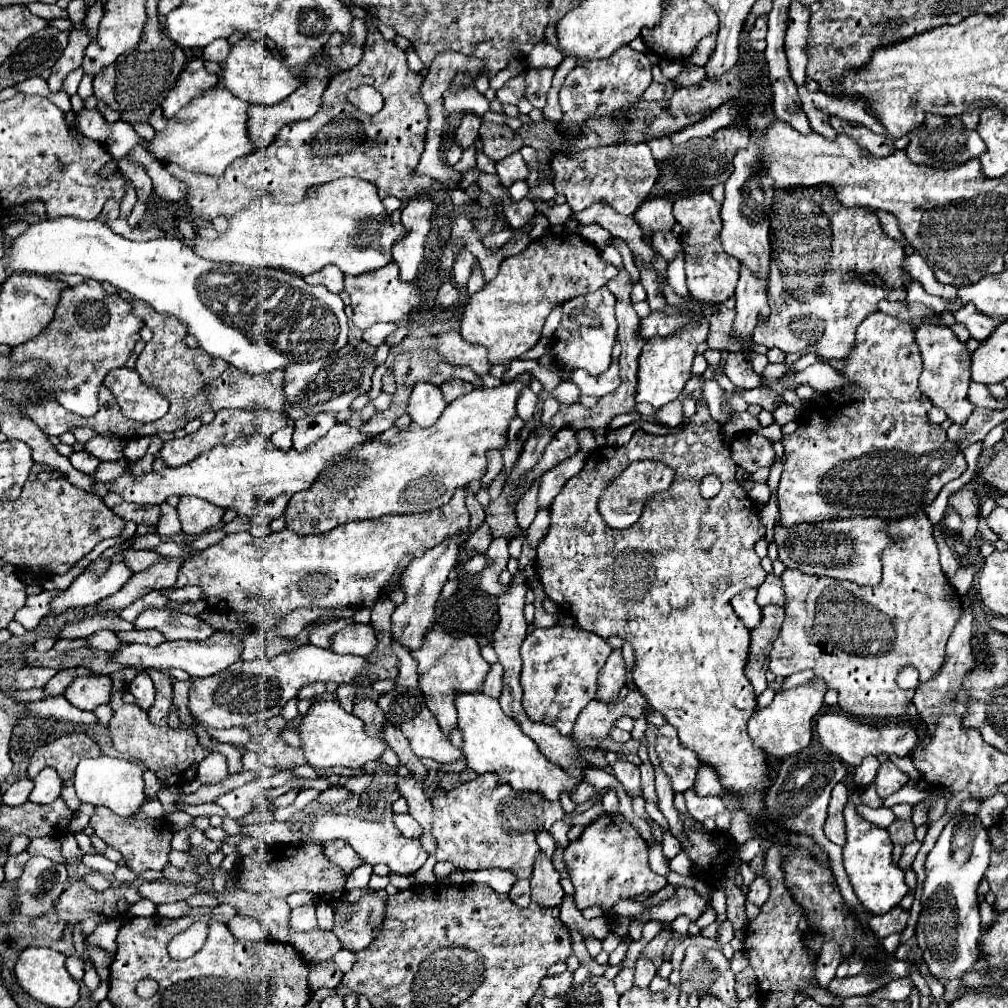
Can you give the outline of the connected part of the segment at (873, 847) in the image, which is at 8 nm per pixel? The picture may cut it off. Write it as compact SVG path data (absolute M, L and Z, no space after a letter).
M848 798L844 806L844 820L846 820L846 844L842 850L844 850L844 868L850 878L850 884L868 912L884 914L890 908L898 906L908 892L904 872L896 864L892 864L892 840L884 828L866 822L856 812L852 798Z

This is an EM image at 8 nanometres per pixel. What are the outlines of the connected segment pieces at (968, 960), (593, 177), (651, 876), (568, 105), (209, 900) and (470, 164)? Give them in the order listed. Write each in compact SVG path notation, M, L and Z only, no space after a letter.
M956 814L944 826L936 846L926 858L926 882L922 894L922 912L916 924L916 938L922 958L934 978L962 978L980 960L980 914L976 888L990 864L990 848L990 838L978 818Z
M612 144L606 148L582 150L572 156L554 154L550 167L554 172L552 184L558 194L564 194L574 212L584 210L596 200L604 200L614 206L620 214L634 214L644 198L650 196L652 186L658 178L658 164L650 152L650 146L644 144Z
M616 814L600 816L598 820L588 824L582 836L564 850L564 862L570 880L574 882L574 900L578 910L600 906L604 914L608 914L608 910L619 899L634 900L644 892L658 892L666 886L666 878L650 870L648 844L644 842L644 838L626 818L620 824L620 832L616 832Z
M622 46L606 60L590 60L576 66L568 76L560 90L560 106L564 112L562 126L570 134L578 134L582 122L594 116L612 116L616 112L624 112L632 102L640 100L642 92L652 82L652 64L646 54L632 50L630 46Z
M194 894L194 896L190 896L188 900L188 906L192 906L192 908L216 908L220 902L214 898L214 896L210 896L210 894Z
M476 146L468 148L468 150L462 154L460 162L454 164L452 168L454 168L456 172L466 172L466 170L470 170L470 168L476 168Z

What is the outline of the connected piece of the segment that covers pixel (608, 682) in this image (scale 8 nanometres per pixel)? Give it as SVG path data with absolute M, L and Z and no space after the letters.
M614 650L606 664L598 674L598 690L596 700L604 704L612 704L626 682L626 662L622 658L622 650Z

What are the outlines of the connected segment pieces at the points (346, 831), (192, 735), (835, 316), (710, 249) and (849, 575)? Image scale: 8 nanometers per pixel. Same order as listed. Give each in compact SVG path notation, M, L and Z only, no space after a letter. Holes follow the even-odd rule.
M392 806L386 807L382 813L382 820L380 822L370 822L370 820L358 820L354 816L348 816L348 814L336 814L332 810L310 810L310 812L304 812L304 822L312 834L312 840L314 842L328 842L328 840L334 840L334 838L342 838L346 840L354 850L356 854L360 856L360 860L364 864L370 864L370 866L376 866L376 864L386 864L392 872L396 874L414 874L418 868L422 868L422 864L426 862L428 854L424 852L424 848L420 846L418 838L404 838L393 822L393 809Z
M114 688L110 694L110 702L108 702L108 706L114 710L114 716L108 724L114 748L122 754L128 754L128 756L140 760L140 764L144 764L146 770L152 770L158 776L162 786L182 788L184 784L192 782L196 778L198 762L204 758L204 754L208 754L208 750L198 744L196 732L194 730L172 730L172 728L154 726L148 720L146 712L140 710L138 706L126 704L122 700L122 694L124 694L122 690Z
M828 186L816 188L796 188L800 190L800 204L790 202L790 190L778 190L776 202L772 206L772 226L770 226L770 242L772 242L772 262L768 276L768 304L772 314L766 320L760 320L752 332L752 340L756 344L764 344L766 348L780 348L784 352L808 354L814 352L828 360L846 360L850 350L854 348L854 334L858 324L872 312L878 310L880 300L904 300L906 290L902 288L904 272L900 270L900 262L904 260L904 248L900 242L892 240L884 234L876 214L866 208L848 208L842 206L832 190L824 190ZM854 272L856 278L864 274L876 274L884 284L848 284L844 276Z
M694 194L694 196L678 196L674 200L674 218L682 224L682 248L686 256L686 282L688 290L696 300L706 302L724 302L728 296L734 294L736 280L738 280L738 266L736 258L724 254L720 246L720 202L716 202L710 194Z
M848 518L848 520L830 520L822 524L814 524L808 528L808 532L802 530L784 530L776 524L774 540L778 544L780 560L786 564L786 568L802 570L808 574L820 574L820 576L834 576L840 580L850 580L858 586L876 586L882 580L882 550L890 544L896 544L896 540L886 532L888 520L884 518Z

